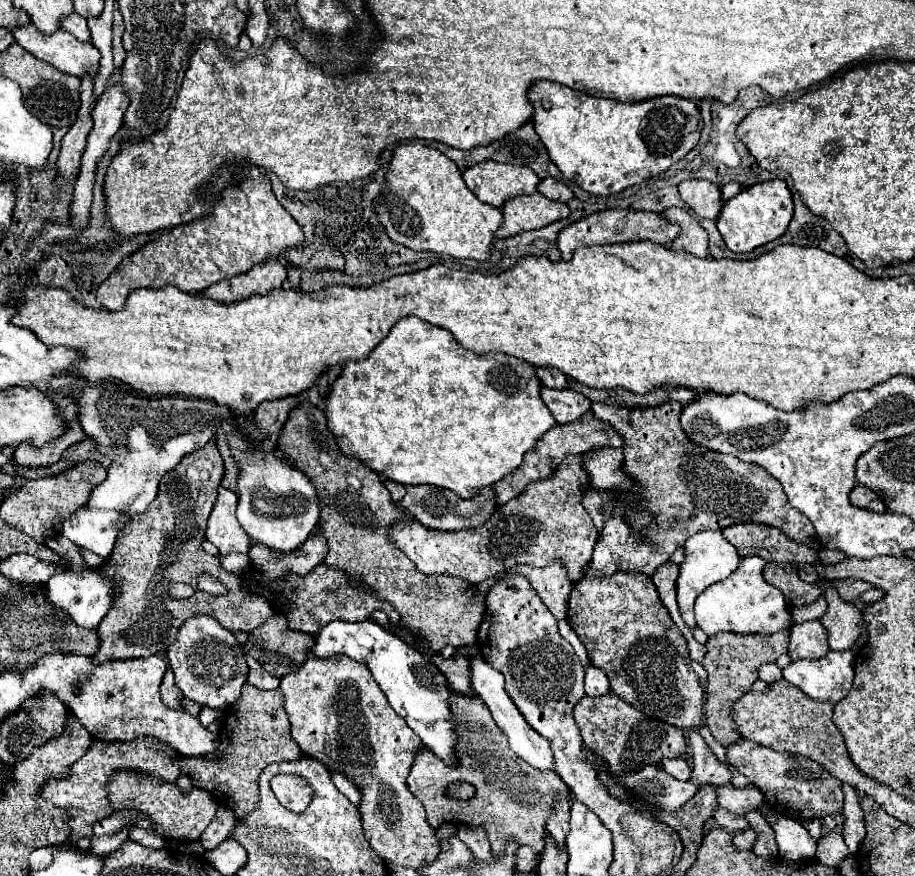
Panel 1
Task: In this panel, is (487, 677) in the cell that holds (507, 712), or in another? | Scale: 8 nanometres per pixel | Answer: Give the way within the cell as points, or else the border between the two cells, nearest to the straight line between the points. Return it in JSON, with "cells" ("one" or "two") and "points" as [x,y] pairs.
{"cells":"one","points":[[496,694]]}

